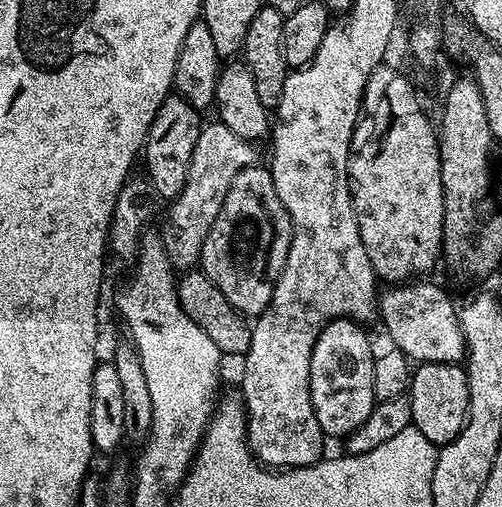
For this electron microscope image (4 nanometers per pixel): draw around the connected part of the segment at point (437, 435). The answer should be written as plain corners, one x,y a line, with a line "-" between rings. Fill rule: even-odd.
423,362
412,371
409,379
407,395
411,404
412,425
417,427
427,440
431,440
433,445
440,448
446,446
463,428
467,420
469,411
469,378
465,374
464,365
455,362

